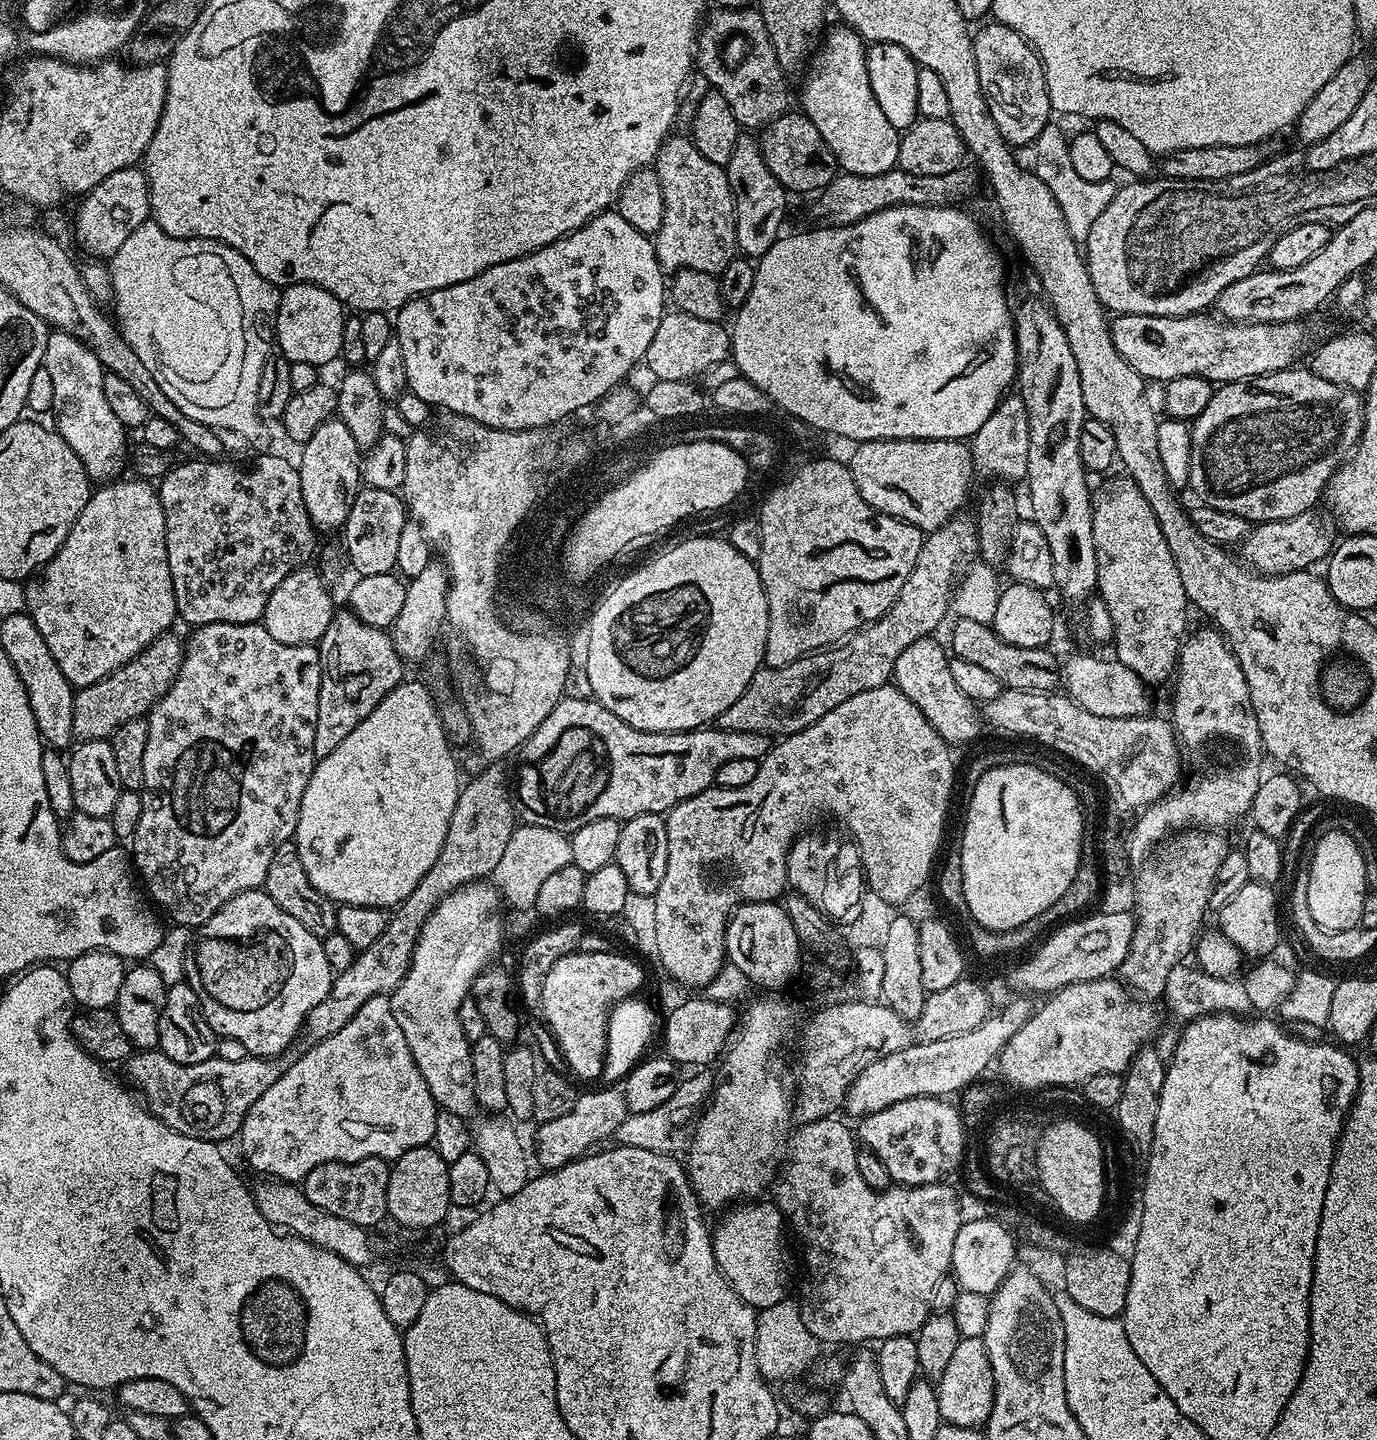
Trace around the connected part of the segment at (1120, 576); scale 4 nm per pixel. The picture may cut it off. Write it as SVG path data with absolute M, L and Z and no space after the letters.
M1127 474L1119 475L1109 475L1107 477L1109 480L1100 489L1095 489L1092 498L1094 550L1098 554L1098 582L1096 583L1096 592L1099 599L1106 602L1106 610L1110 612L1110 618L1112 619L1111 643L1113 645L1116 644L1116 652L1114 652L1115 659L1120 660L1122 666L1130 666L1130 670L1134 670L1134 674L1138 674L1138 678L1142 678L1145 685L1153 686L1152 684L1160 684L1163 680L1171 681L1173 679L1180 659L1180 646L1186 636L1184 627L1188 624L1190 605L1186 590L1182 590L1182 578L1178 578L1178 566L1174 562L1174 554L1170 554L1170 546L1166 546L1166 538L1162 538L1162 526L1158 526L1158 518L1154 518L1154 510L1150 510L1150 502L1146 502L1146 498L1142 498L1142 490L1138 490L1138 486Z

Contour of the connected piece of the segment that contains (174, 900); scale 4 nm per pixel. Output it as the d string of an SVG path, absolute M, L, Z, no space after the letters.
M214 622L201 624L193 632L196 633L186 640L184 660L176 680L146 713L150 738L146 738L146 754L142 757L142 818L138 818L138 830L134 830L130 841L130 859L151 903L161 909L164 907L173 925L183 926L188 930L199 929L201 924L205 924L223 904L230 902L230 898L234 898L239 892L263 889L266 870L270 870L270 858L274 858L274 850L278 850L282 842L295 837L302 794L306 794L306 782L310 782L312 767L318 759L314 754L314 726L318 726L320 689L320 650L316 644L286 646L286 642L270 638L260 622Z

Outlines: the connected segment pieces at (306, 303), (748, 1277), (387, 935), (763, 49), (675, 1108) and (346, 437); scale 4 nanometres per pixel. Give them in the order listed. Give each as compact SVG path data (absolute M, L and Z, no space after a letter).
M317 284L287 285L280 292L280 305L276 311L274 344L279 355L292 362L310 362L317 366L328 364L342 353L342 330L346 309L334 294Z
M740 1202L729 1207L711 1229L712 1249L728 1285L751 1308L762 1309L782 1302L788 1295L788 1264L784 1261L786 1217L775 1203Z
M492 762L487 765L485 772L480 772L472 781L465 783L460 789L460 797L454 806L454 814L450 814L450 826L446 830L446 842L442 842L442 850L438 850L438 858L434 858L434 866L422 874L422 882L414 890L410 890L410 898L397 904L389 915L387 926L381 937L373 945L361 949L346 968L337 973L332 980L331 992L310 1010L304 1020L299 1035L294 1043L282 1055L276 1057L247 1056L242 1062L226 1062L215 1058L197 1064L179 1064L159 1050L136 1050L127 1060L123 1061L122 1069L132 1079L131 1087L142 1097L143 1103L153 1116L157 1116L163 1124L170 1126L183 1136L193 1136L213 1142L225 1142L237 1135L254 1102L258 1100L275 1082L298 1062L298 1058L306 1054L320 1041L324 1041L331 1034L337 1033L361 1009L371 997L391 993L406 976L411 960L411 954L416 944L418 934L432 912L439 906L440 900L458 890L464 884L483 881L495 873L498 862L506 850L506 842L510 842L510 834L518 824L518 812L514 807L513 797L510 795L510 776L504 773L505 765Z
M752 6L720 8L710 16L703 21L698 33L698 47L694 53L697 71L730 103L741 127L758 130L771 124L787 111L789 104L786 73L774 54L766 22L762 22L759 11Z
M696 1070L693 1076L685 1075L680 1085L662 1102L662 1106L654 1106L654 1110L642 1110L641 1112L629 1112L628 1117L618 1126L614 1140L619 1147L637 1148L638 1150L654 1150L665 1154L676 1154L686 1144L686 1132L684 1127L701 1115L706 1101L711 1097L714 1089L714 1076L708 1070Z
M337 417L324 422L314 430L307 442L301 447L300 460L298 459L298 472L300 486L302 488L302 498L307 508L307 514L317 529L336 528L339 529L349 516L350 506L353 505L361 487L360 466L362 463L362 448L354 438L351 437L350 430L347 429L344 421Z

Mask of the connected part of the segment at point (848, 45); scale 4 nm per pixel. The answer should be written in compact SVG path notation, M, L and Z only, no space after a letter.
M839 27L823 37L818 51L813 55L807 69L808 77L800 88L799 107L803 115L818 126L818 134L822 134L837 165L847 175L886 174L900 163L898 150L901 133L890 126L886 114L882 114L882 106L878 106L878 98L874 98L874 90L870 90L865 41L853 28Z

